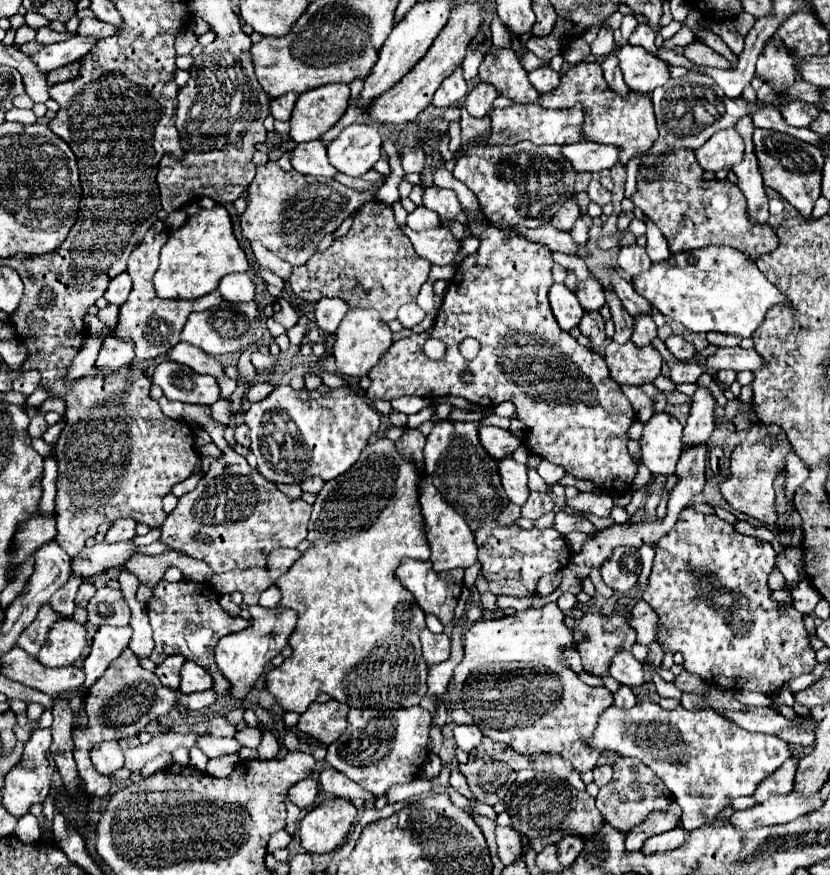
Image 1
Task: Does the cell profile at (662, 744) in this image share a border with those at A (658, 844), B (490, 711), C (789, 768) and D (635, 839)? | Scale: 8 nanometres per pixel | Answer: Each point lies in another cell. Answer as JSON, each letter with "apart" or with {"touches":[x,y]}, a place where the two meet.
{"A":{"touches":[683,827]},"B":{"touches":[596,728]},"C":{"touches":[771,773]},"D":{"touches":[680,809]}}

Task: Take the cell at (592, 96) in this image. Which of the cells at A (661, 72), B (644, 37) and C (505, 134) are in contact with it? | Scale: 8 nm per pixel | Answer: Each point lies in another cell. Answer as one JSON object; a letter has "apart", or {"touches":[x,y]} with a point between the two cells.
{"A":{"touches":[639,92]},"B":"apart","C":{"touches":[566,108]}}

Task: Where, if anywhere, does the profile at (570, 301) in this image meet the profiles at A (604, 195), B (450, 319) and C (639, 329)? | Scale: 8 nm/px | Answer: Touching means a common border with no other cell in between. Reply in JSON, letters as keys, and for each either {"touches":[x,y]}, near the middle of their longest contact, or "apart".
{"A":"apart","B":{"touches":[552,311]},"C":"apart"}

